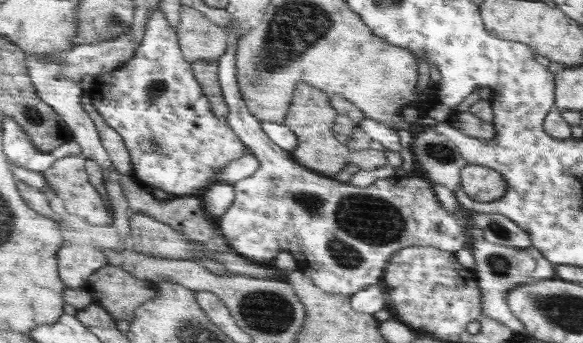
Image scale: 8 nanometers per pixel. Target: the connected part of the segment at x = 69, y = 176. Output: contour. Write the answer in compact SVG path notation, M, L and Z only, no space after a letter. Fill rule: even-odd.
M82 152L79 155L69 155L56 160L52 168L43 172L46 181L52 186L56 195L60 194L64 198L64 202L66 202L64 206L66 206L68 214L76 214L76 216L88 220L90 224L114 224L113 211L105 205L104 197L90 182L90 174L86 172L86 160L88 157Z

